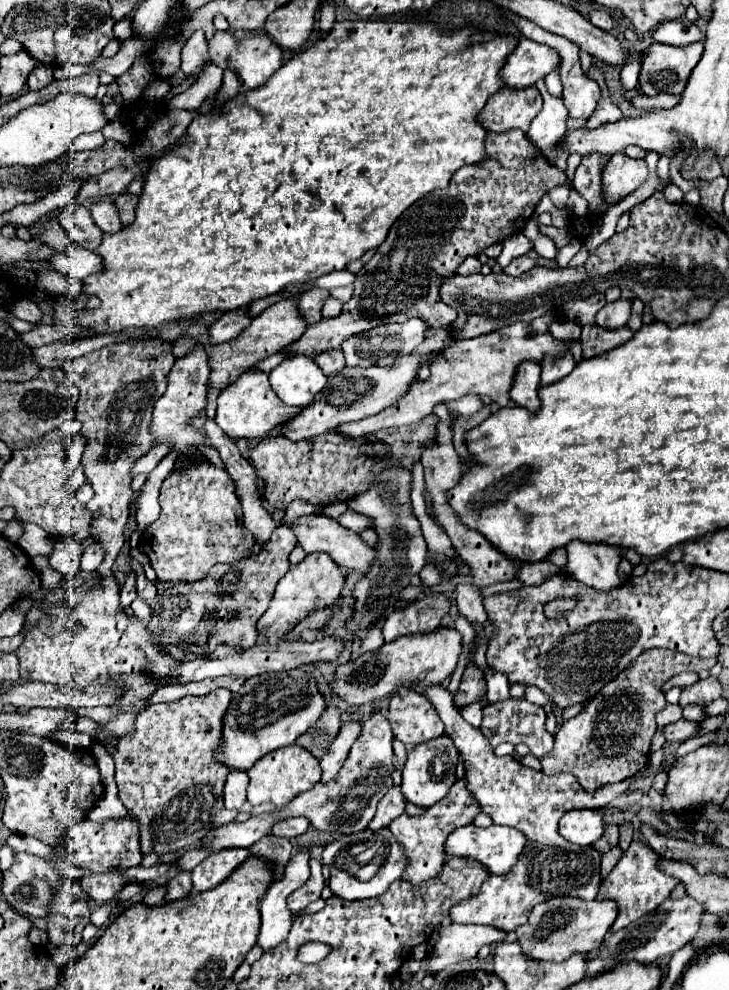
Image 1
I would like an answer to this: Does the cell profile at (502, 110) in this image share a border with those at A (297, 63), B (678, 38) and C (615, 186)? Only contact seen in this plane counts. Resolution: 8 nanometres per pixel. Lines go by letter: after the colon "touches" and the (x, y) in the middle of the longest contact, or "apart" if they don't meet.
A: touches (485, 106)
B: apart
C: apart

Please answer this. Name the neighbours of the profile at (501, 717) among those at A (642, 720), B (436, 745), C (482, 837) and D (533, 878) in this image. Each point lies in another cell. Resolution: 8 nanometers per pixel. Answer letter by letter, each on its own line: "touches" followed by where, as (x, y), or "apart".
A: touches (552, 749)
B: apart
C: apart
D: touches (486, 738)

